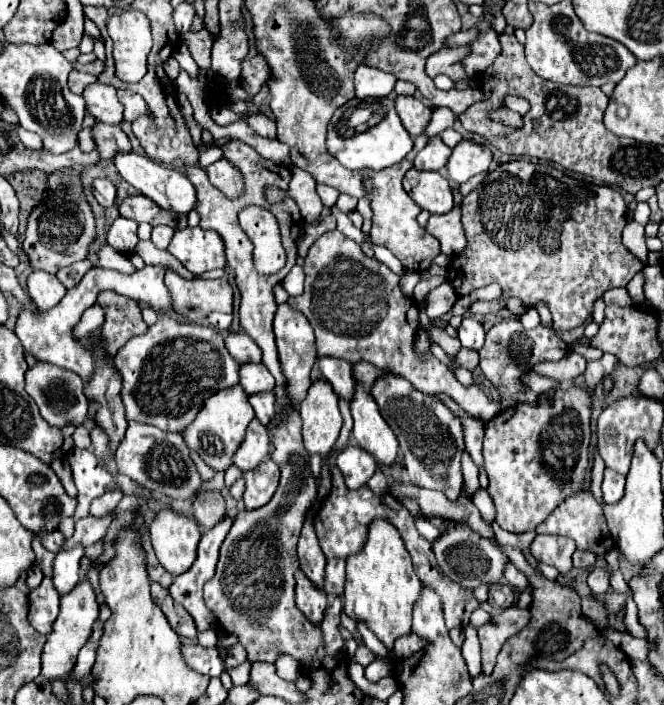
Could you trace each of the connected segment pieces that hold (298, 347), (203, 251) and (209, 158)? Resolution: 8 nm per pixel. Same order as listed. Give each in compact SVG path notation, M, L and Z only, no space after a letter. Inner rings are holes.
M286 303L278 307L274 315L274 335L278 345L278 357L282 365L282 373L286 377L286 389L288 389L288 401L290 407L298 407L300 401L304 401L306 391L310 387L310 369L316 361L316 345L314 345L314 331L308 323L308 319L302 313L296 313Z
M186 227L174 233L168 251L190 271L204 273L226 265L224 243L216 231L204 231L200 227Z
M213 147L213 149L208 149L199 153L199 163L201 167L206 168L222 157L223 152L220 147Z

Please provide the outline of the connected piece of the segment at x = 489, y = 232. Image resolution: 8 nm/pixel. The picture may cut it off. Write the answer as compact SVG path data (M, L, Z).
M508 161L498 167L494 183L484 181L462 203L462 225L466 233L466 249L448 265L448 281L458 295L466 295L478 287L498 283L502 297L498 305L504 307L508 297L520 297L528 307L536 301L546 301L552 313L554 331L570 331L582 325L592 313L592 303L612 287L626 287L628 281L644 265L620 241L626 225L626 203L618 189L608 185L586 183L564 175L562 171L530 163Z

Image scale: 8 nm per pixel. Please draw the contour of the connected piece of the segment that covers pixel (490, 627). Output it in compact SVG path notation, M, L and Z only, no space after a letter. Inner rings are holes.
M510 607L494 615L490 623L478 629L478 639L482 645L482 671L486 675L492 673L502 645L508 641L508 637L514 637L516 633L520 633L520 629L526 627L528 619L530 619L528 609Z

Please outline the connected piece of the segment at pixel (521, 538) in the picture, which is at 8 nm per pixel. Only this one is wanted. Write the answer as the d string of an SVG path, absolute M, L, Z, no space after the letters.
M492 522L491 527L494 531L494 535L496 535L496 539L498 539L500 543L510 545L510 547L520 549L520 551L522 551L522 549L528 549L528 547L530 547L530 543L532 543L532 539L536 537L536 533L534 533L534 531L528 531L528 533L522 533L522 535L508 533L508 531L500 529L500 526L496 522Z

